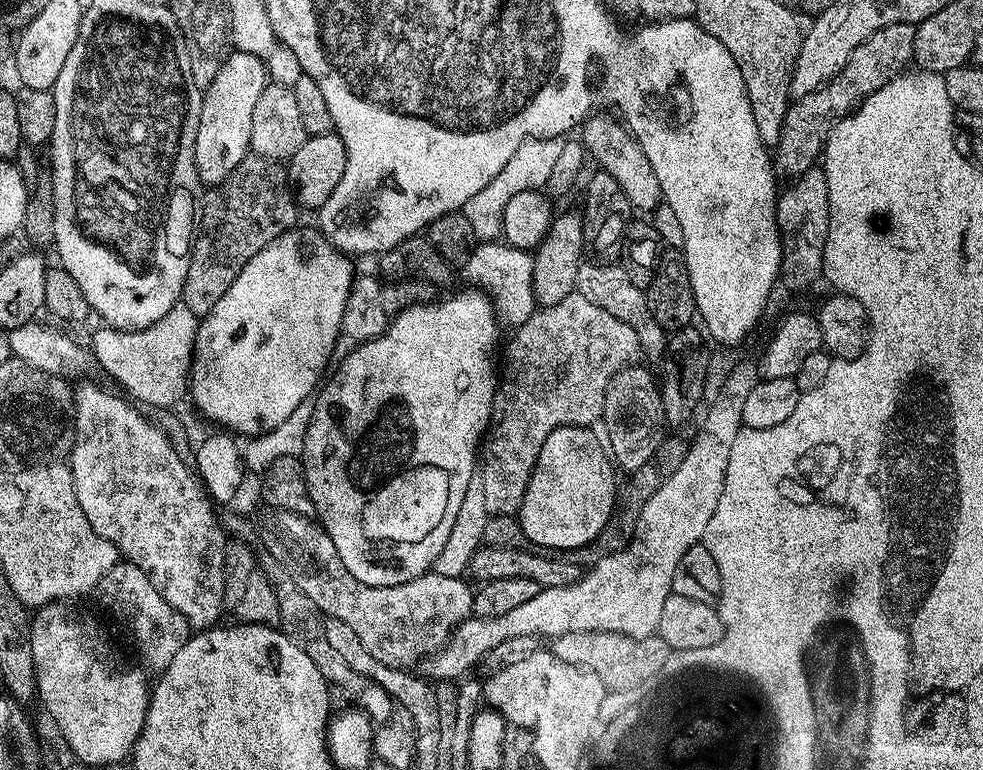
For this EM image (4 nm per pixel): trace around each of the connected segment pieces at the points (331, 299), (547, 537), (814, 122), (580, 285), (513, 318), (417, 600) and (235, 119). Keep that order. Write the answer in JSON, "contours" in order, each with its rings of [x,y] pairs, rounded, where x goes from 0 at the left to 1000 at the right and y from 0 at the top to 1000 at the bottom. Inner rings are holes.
{"contours":[[[[299,295],[293,301],[288,301],[283,309],[279,309],[279,314],[275,314],[275,319],[267,319],[267,325],[262,325],[262,330],[258,330],[258,335],[254,335],[254,340],[250,340],[250,345],[246,345],[246,356],[242,356],[242,361],[238,361],[238,371],[234,371],[234,377],[230,377],[230,382],[226,382],[226,388],[218,396],[218,403],[214,403],[212,409],[202,417],[199,427],[199,456],[195,458],[193,484],[193,514],[195,509],[195,519],[199,523],[200,532],[210,544],[217,545],[220,551],[229,551],[227,553],[229,557],[235,558],[237,562],[245,561],[248,569],[264,566],[269,561],[279,558],[285,548],[290,547],[302,531],[305,522],[314,518],[322,508],[323,500],[331,487],[330,477],[333,475],[334,466],[339,466],[340,462],[342,442],[348,430],[346,419],[348,408],[352,403],[352,387],[358,375],[359,339],[351,329],[345,327],[330,308],[329,301],[320,295],[317,296]]],[[[572,553],[564,558],[564,564],[560,564],[560,569],[555,569],[555,574],[551,577],[551,590],[547,590],[547,600],[535,631],[535,647],[531,647],[531,657],[527,666],[535,699],[539,699],[539,704],[546,713],[595,712],[623,671],[623,658],[627,655],[629,638],[629,613],[621,596],[620,583],[612,575],[611,568],[609,571],[602,560],[601,555]]],[[[910,31],[889,39],[889,44],[885,44],[885,49],[881,49],[881,55],[877,55],[877,60],[869,65],[869,70],[865,70],[861,86],[852,91],[843,109],[824,122],[809,126],[801,136],[793,178],[787,188],[785,203],[785,217],[790,230],[809,231],[825,221],[835,206],[838,186],[842,183],[846,165],[859,152],[866,151],[878,130],[885,127],[885,122],[897,117],[897,112],[901,112],[923,90],[920,88],[923,83],[929,82],[931,43],[930,31]]],[[[594,340],[590,344],[586,362],[586,378],[592,382],[592,387],[604,392],[604,397],[612,397],[612,403],[616,403],[616,408],[625,408],[625,413],[629,413],[629,418],[637,418],[637,423],[641,423],[641,429],[645,429],[656,469],[658,466],[674,469],[681,438],[678,435],[678,429],[665,413],[659,396],[656,375],[645,371],[645,366],[641,366],[641,356],[637,356],[637,351],[630,342],[598,342]]],[[[507,312],[485,316],[470,344],[479,373],[493,378],[502,394],[508,417],[520,427],[529,426],[545,404],[542,382],[542,331]]],[[[278,660],[270,666],[268,710],[302,757],[303,765],[326,790],[331,801],[339,800],[344,803],[344,808],[352,808],[352,813],[360,818],[364,834],[368,834],[368,839],[372,839],[372,844],[380,855],[385,855],[385,860],[393,860],[393,865],[422,869],[434,852],[446,845],[455,834],[460,819],[480,799],[482,764],[475,752],[466,748],[454,751],[436,740],[405,761],[372,761],[364,756],[364,751],[360,751],[360,745],[356,745],[352,735],[348,735],[348,725],[344,725],[344,714],[340,714],[340,704],[336,704],[336,694],[332,694],[329,681],[290,660]]],[[[236,65],[229,75],[226,91],[222,91],[218,106],[207,116],[197,184],[197,216],[204,240],[226,238],[240,219],[242,210],[253,201],[254,157],[258,153],[258,136],[274,106],[273,91],[266,74]]]]}

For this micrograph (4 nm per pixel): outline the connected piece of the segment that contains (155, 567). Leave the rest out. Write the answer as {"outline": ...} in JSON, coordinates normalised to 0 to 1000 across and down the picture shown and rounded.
{"outline":[[[94,494],[76,500],[71,606],[79,657],[83,657],[83,668],[87,668],[94,687],[105,701],[112,703],[129,731],[139,732],[145,743],[151,744],[163,775],[177,792],[181,792],[185,803],[189,803],[192,817],[217,814],[223,806],[220,804],[230,795],[227,777],[230,691],[225,671],[220,671],[212,639],[205,632],[192,599],[190,603],[190,596],[179,587],[171,562],[162,549],[154,551],[137,530],[139,526],[129,513],[126,514]]]}

